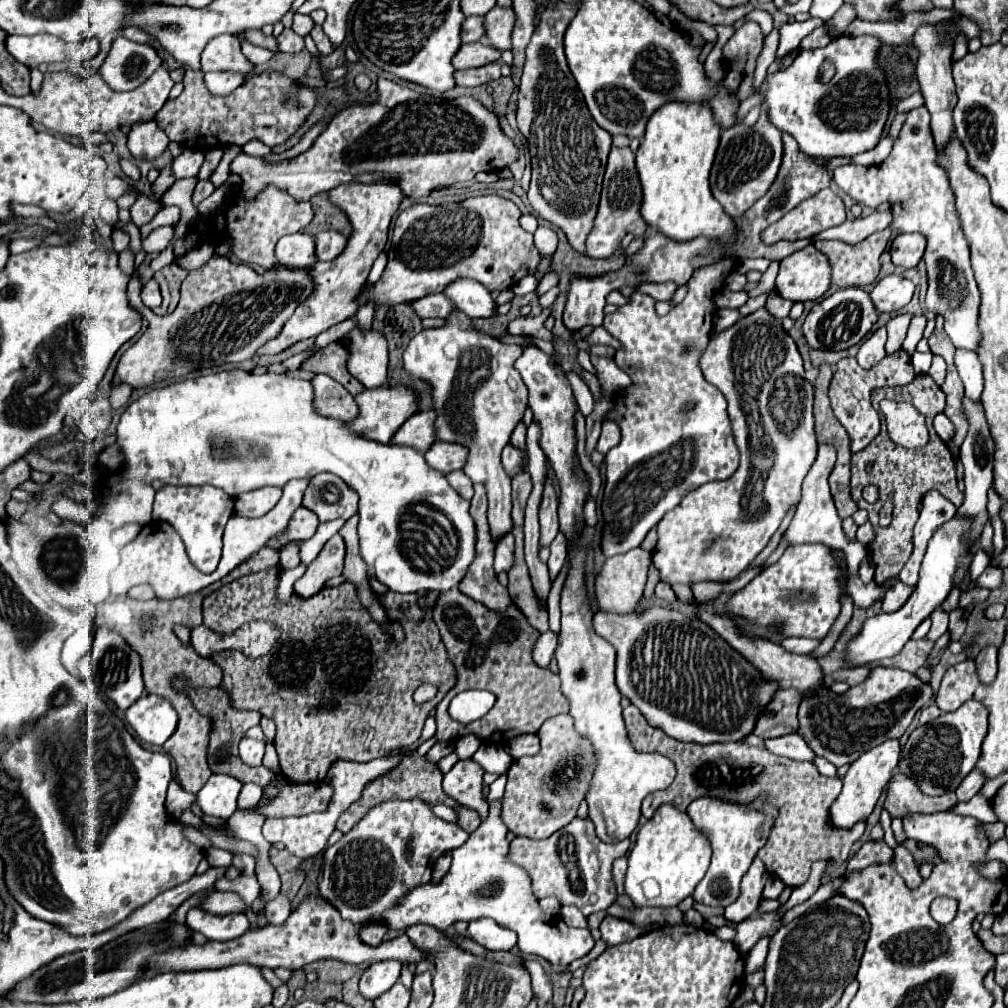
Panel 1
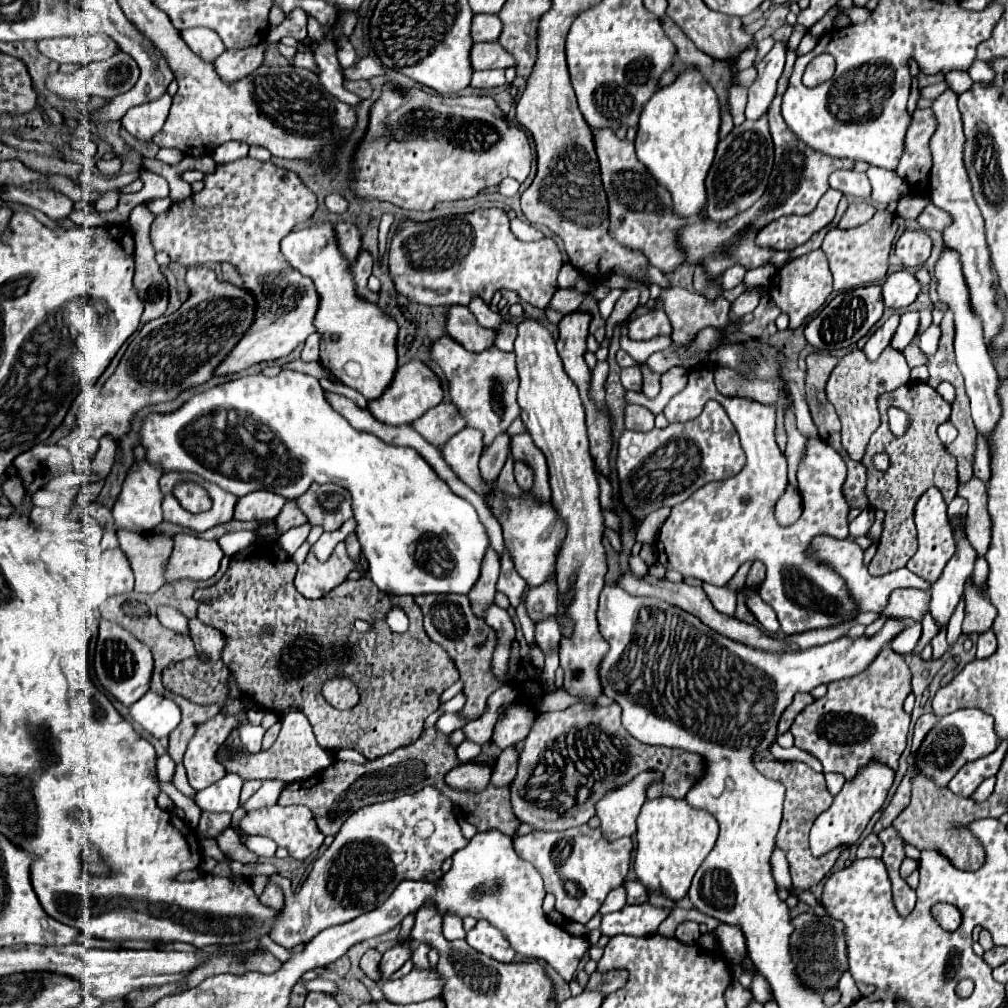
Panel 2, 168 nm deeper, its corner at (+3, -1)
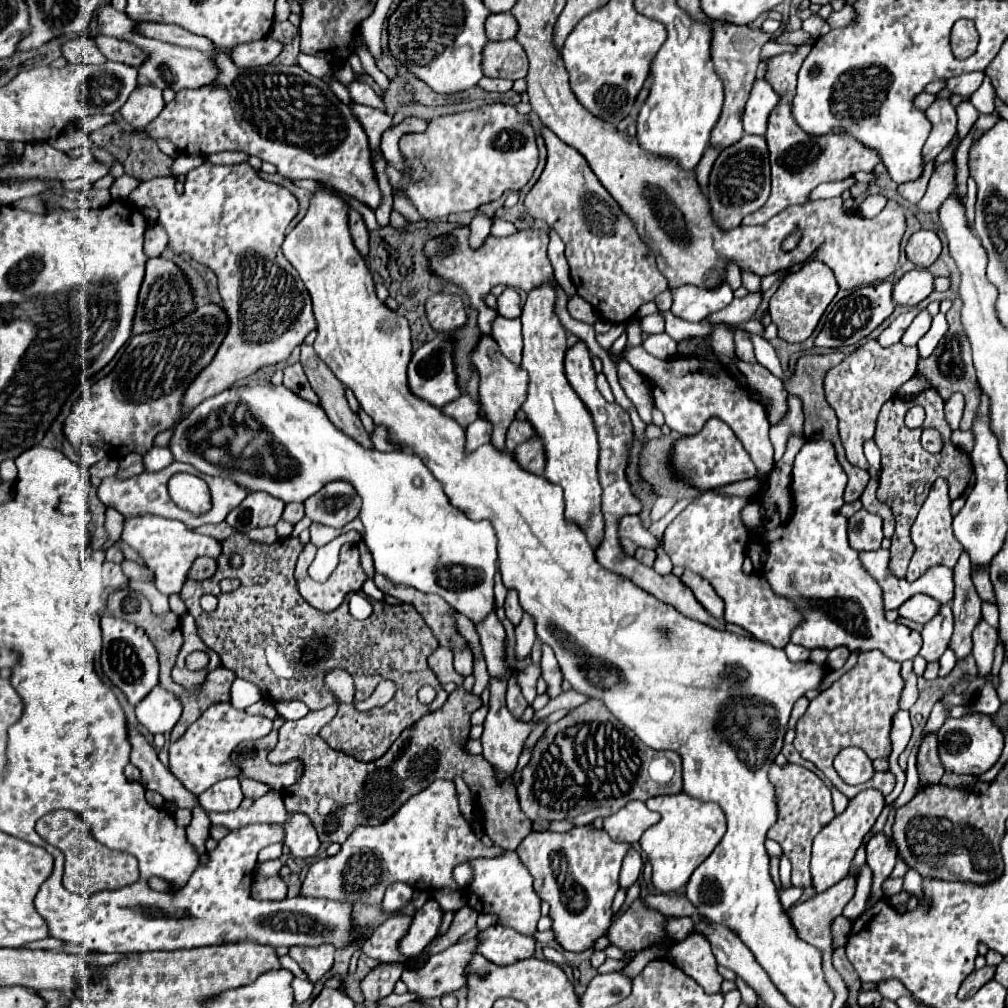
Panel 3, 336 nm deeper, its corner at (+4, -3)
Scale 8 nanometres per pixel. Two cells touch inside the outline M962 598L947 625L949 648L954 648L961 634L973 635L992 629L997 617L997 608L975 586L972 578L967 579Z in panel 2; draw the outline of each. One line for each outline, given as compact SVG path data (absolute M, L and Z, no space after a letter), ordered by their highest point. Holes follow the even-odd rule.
M972 578L967 579L964 586L964 618L962 621L962 634L984 633L992 629L997 608L991 604L986 594L977 588Z
M961 600L947 625L947 643L949 644L949 648L954 648L954 645L956 645L957 641L959 640L959 636L962 634L963 618L964 600Z

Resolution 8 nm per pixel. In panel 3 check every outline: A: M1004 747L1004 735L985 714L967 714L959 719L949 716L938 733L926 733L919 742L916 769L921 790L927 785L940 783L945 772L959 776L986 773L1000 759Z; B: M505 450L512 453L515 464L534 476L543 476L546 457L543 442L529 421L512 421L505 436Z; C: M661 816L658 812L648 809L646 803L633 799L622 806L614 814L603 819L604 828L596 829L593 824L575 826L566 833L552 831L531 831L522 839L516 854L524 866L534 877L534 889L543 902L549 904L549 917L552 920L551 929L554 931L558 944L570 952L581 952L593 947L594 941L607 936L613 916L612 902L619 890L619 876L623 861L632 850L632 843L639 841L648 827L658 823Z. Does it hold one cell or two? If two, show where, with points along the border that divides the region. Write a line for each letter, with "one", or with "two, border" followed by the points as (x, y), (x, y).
A: two, border (937, 734), (936, 750), (938, 759), (945, 771)
B: two, border (535, 436), (521, 443), (512, 453)
C: two, border (603, 829), (614, 841), (627, 841), (631, 844)

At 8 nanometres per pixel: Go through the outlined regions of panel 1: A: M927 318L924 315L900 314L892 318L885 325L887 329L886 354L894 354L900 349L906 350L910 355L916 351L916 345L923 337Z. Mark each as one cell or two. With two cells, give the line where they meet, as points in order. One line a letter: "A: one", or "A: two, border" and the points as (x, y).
A: two, border (913, 316), (908, 324), (902, 348)

